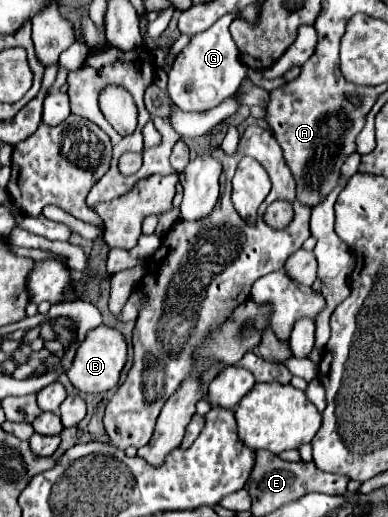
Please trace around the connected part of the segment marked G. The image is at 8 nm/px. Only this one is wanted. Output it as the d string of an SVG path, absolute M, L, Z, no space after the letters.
M222 16L208 30L192 36L192 42L176 56L170 68L170 86L178 86L174 96L178 108L186 112L206 112L222 104L222 100L234 96L240 82L246 78L248 68L242 64L238 48L228 32L232 20L232 16Z

